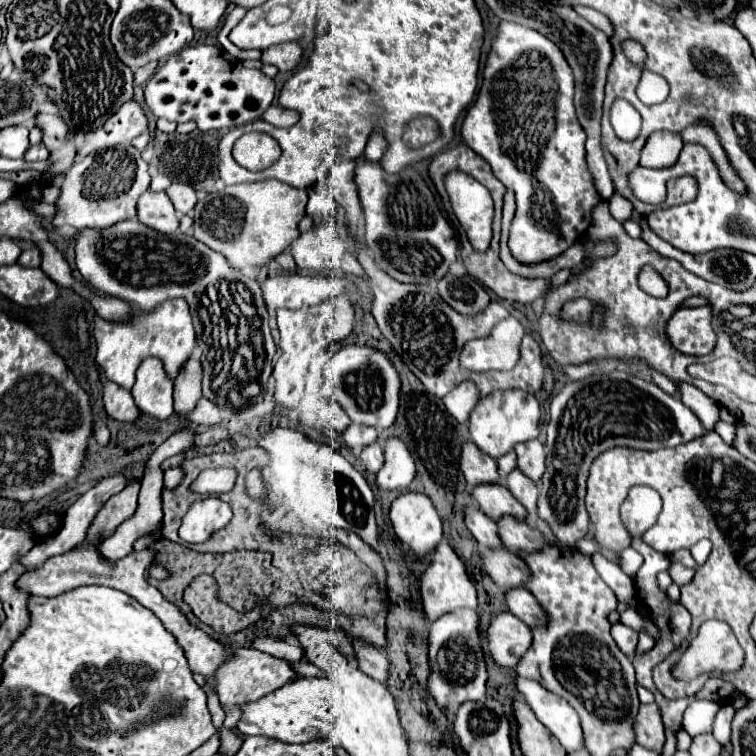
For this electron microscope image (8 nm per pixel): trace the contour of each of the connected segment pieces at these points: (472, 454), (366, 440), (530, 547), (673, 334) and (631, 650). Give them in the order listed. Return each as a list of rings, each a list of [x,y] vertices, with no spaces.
[[[465,442],[459,456],[459,468],[469,486],[485,484],[485,482],[499,482],[497,462],[483,454],[473,442]]]
[[[351,424],[345,430],[343,438],[345,438],[345,444],[351,450],[361,450],[361,448],[365,448],[371,442],[377,440],[377,430],[375,428],[367,428],[367,426],[359,426],[359,424]]]
[[[503,516],[503,520],[497,520],[497,524],[499,538],[513,552],[533,552],[547,544],[537,530],[529,530],[529,526],[523,520],[515,520],[513,516]]]
[[[679,308],[667,324],[667,336],[677,350],[693,356],[705,356],[715,346],[711,308]]]
[[[617,622],[611,626],[611,636],[617,642],[617,646],[621,648],[623,654],[627,654],[629,658],[635,654],[635,646],[637,646],[637,632],[629,626],[625,626],[623,622]]]

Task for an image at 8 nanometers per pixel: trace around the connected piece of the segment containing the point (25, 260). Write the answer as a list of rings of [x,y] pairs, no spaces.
[[[25,248],[25,250],[21,252],[21,256],[19,256],[17,262],[19,262],[21,266],[39,266],[41,256],[39,256],[39,252],[37,252],[35,248]]]

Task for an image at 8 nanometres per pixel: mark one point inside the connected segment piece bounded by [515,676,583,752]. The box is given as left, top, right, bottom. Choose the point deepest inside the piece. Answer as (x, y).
(554, 712)

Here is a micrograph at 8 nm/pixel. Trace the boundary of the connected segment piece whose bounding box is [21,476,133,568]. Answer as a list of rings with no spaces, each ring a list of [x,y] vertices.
[[[113,476],[113,478],[105,478],[101,480],[97,486],[93,486],[87,494],[83,494],[71,508],[67,508],[65,516],[63,516],[63,526],[59,530],[59,534],[55,534],[55,538],[49,538],[41,544],[37,544],[21,562],[25,564],[25,568],[37,568],[41,566],[47,558],[55,556],[55,554],[63,554],[63,552],[71,552],[75,548],[79,548],[79,544],[83,544],[83,540],[87,538],[87,528],[91,526],[91,520],[95,520],[99,508],[103,506],[103,502],[107,502],[111,496],[115,496],[117,492],[121,492],[133,480],[128,476]]]

